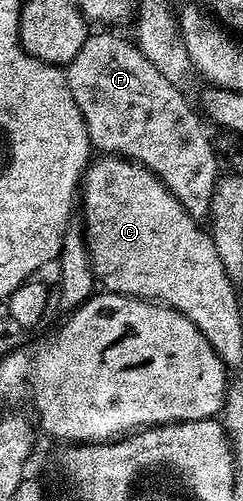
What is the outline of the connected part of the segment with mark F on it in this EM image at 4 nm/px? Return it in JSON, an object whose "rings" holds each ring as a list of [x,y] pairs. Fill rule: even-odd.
{"rings":[[[87,34],[80,53],[76,53],[76,57],[68,64],[68,78],[70,80],[70,88],[72,89],[72,97],[76,101],[78,108],[82,110],[82,116],[84,117],[86,128],[90,134],[91,144],[93,144],[97,150],[99,147],[99,152],[107,155],[125,156],[125,158],[134,160],[135,163],[143,163],[153,175],[162,180],[162,183],[173,192],[192,218],[199,221],[205,220],[210,214],[210,206],[213,205],[213,195],[220,180],[220,173],[218,173],[218,151],[214,148],[214,143],[210,140],[209,133],[206,132],[207,124],[204,122],[203,116],[199,114],[197,110],[194,112],[193,109],[190,108],[189,101],[185,99],[186,95],[183,94],[176,85],[172,85],[172,81],[168,81],[168,79],[152,65],[152,62],[148,61],[147,57],[144,57],[144,53],[142,53],[138,46],[135,46],[129,38],[128,40],[121,39],[118,35]]]}

